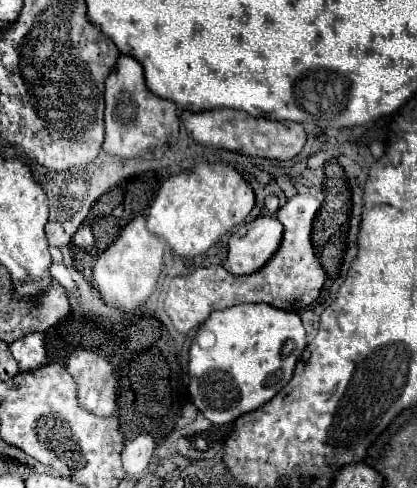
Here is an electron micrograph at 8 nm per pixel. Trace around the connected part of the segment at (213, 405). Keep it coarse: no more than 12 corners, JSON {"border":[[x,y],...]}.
{"border":[[216,310],[190,398],[228,424],[274,398],[306,348],[297,312]]}

